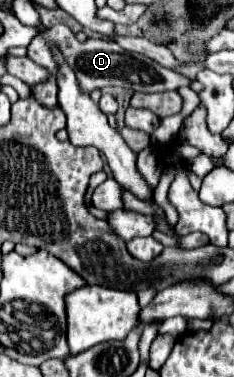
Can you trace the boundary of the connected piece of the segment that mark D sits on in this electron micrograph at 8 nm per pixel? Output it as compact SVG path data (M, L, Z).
M53 24L51 28L47 28L45 32L37 34L31 44L27 46L27 56L43 66L47 72L49 72L49 78L45 82L39 82L39 84L33 84L31 88L31 94L33 98L47 106L47 108L55 108L59 106L59 100L57 100L57 62L53 58L53 52L49 46L57 46L61 56L65 58L65 62L69 64L69 68L73 68L75 76L77 76L77 82L79 82L79 88L83 90L83 94L91 94L93 90L97 88L105 88L105 86L119 86L119 88L131 88L135 92L163 92L163 90L177 90L179 86L189 86L189 80L181 74L177 74L175 70L171 68L165 68L161 64L157 64L155 60L143 56L143 54L137 54L137 52L129 52L129 50L123 50L115 40L111 38L89 38L85 42L79 42L75 38L75 34L65 26L65 24Z

